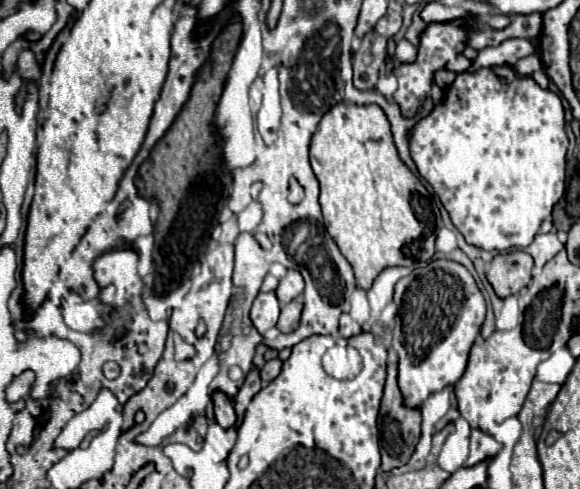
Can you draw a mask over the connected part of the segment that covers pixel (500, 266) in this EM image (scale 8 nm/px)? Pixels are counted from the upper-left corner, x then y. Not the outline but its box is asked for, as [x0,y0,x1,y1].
[486,255,510,299]

